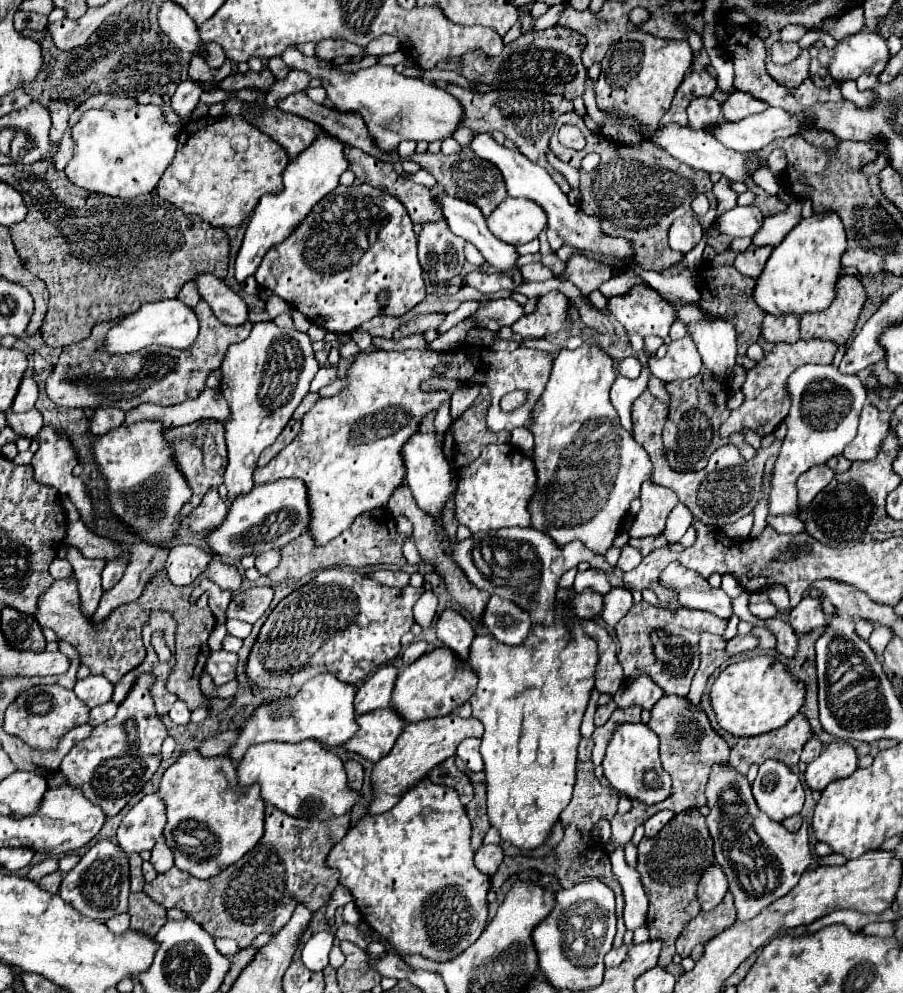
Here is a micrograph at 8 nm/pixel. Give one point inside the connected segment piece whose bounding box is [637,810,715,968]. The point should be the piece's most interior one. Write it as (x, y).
(671, 863)

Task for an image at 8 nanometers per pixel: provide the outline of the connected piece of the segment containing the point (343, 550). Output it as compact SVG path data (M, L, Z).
M377 508L371 512L363 512L359 518L353 520L353 524L343 530L337 538L333 538L327 546L315 546L315 540L311 538L311 532L305 532L303 536L295 538L295 542L289 542L281 550L281 564L269 572L269 578L273 582L283 582L289 578L303 578L309 572L333 568L333 566L377 566L377 564L395 564L405 566L405 558L401 552L405 536L399 536L395 530L395 518L387 508Z

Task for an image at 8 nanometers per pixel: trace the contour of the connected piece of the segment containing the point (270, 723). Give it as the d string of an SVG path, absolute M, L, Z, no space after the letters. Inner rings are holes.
M319 674L315 676L313 680L309 680L301 690L299 694L293 698L293 696L279 696L275 698L273 702L269 704L263 704L255 710L255 714L251 716L251 720L247 720L241 728L241 736L237 740L237 744L227 752L235 762L239 762L247 748L253 746L253 744L259 744L259 742L271 742L271 740L277 740L277 742L301 742L301 740L317 740L325 746L341 746L345 744L347 740L351 740L357 732L357 716L355 716L355 686L351 684L345 684L345 682L339 682L333 674Z

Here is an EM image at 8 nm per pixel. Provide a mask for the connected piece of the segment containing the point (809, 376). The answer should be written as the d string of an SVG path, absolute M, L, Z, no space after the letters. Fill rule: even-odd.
M805 364L797 368L789 380L787 390L791 394L791 410L785 418L787 436L781 446L781 454L775 462L771 490L769 490L769 516L799 516L801 506L797 502L795 482L815 464L825 464L833 456L833 450L843 450L857 434L857 422L865 404L865 386L857 376L841 374L833 364L813 366Z

